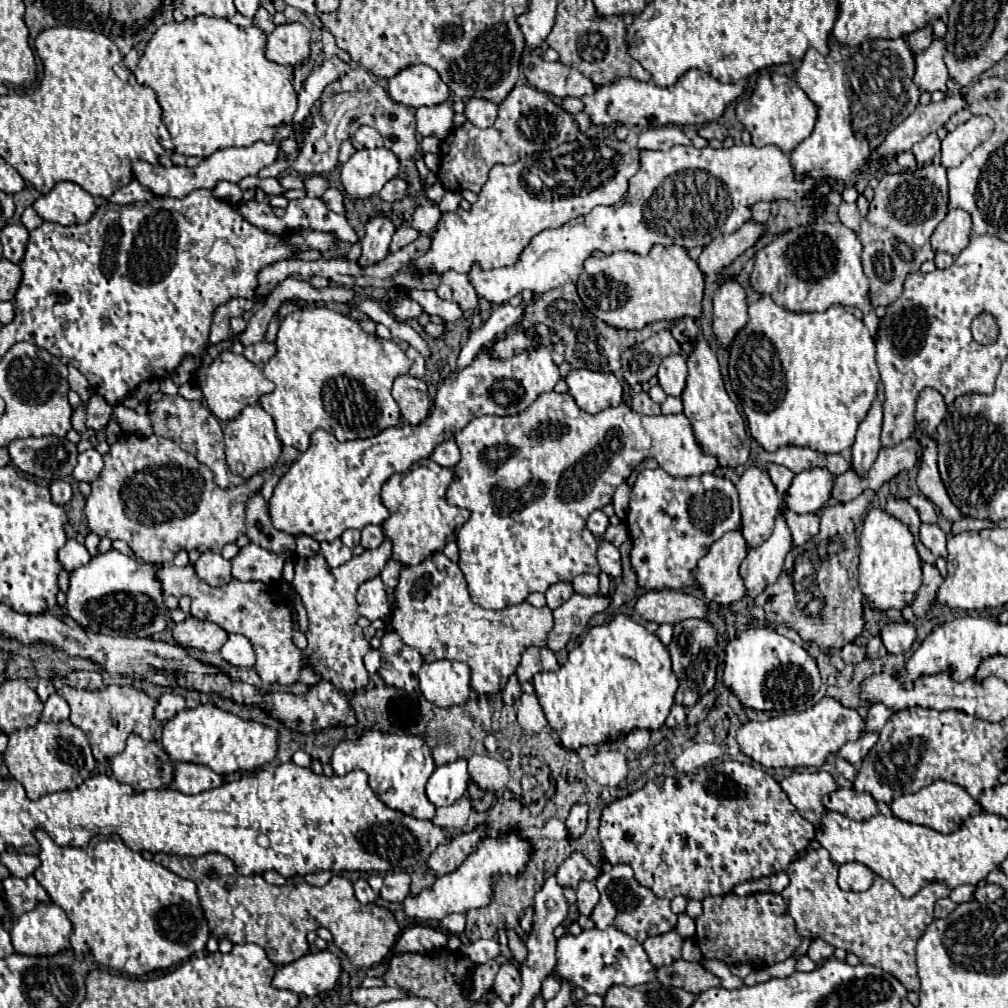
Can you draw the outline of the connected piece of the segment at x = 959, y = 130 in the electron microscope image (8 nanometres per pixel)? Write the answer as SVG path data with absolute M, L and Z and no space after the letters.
M973 116L965 124L959 124L943 138L941 162L945 168L959 166L979 144L993 134L993 120L989 116Z

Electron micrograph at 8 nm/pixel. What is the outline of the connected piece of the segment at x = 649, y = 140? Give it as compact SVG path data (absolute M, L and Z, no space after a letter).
M651 128L639 134L639 148L641 150L671 150L677 144L691 146L691 140L679 128Z

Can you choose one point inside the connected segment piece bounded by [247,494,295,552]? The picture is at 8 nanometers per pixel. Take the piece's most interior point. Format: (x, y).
(259, 528)

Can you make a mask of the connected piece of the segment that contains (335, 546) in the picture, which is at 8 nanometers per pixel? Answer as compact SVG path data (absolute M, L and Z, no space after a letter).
M339 538L333 542L321 542L321 554L325 556L329 566L341 566L351 560L351 548L347 548Z

